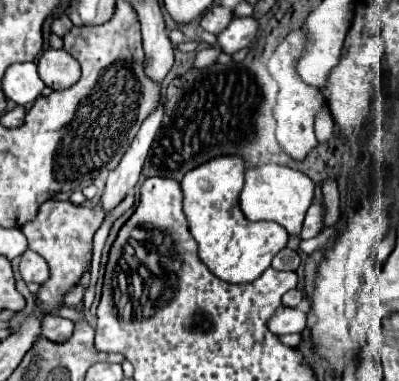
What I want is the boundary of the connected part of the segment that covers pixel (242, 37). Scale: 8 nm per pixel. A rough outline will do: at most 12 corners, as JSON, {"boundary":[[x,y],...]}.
{"boundary":[[233,18],[217,36],[227,54],[249,46],[257,36],[257,20]]}

